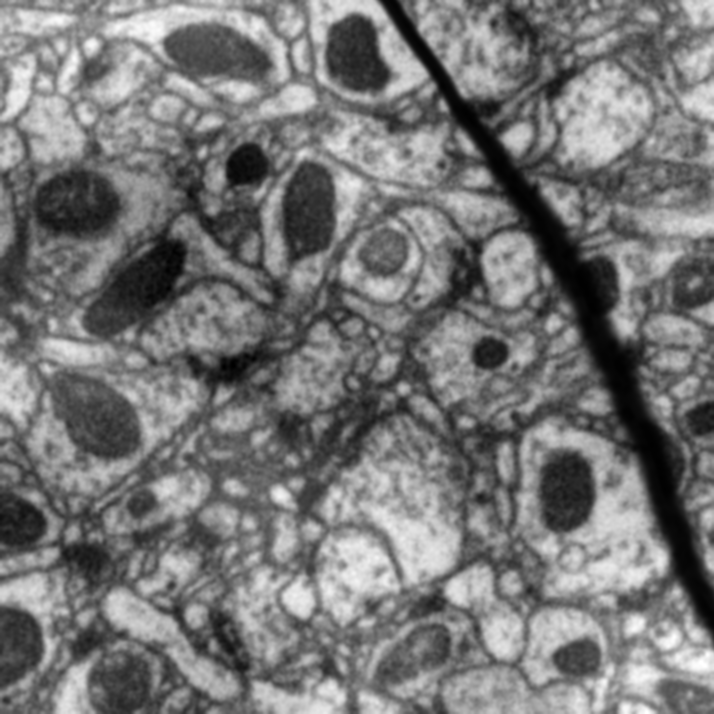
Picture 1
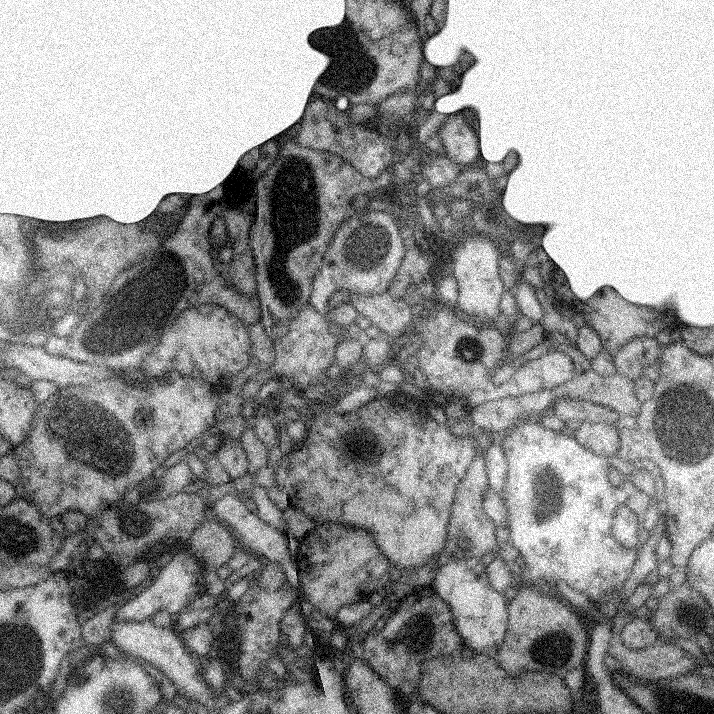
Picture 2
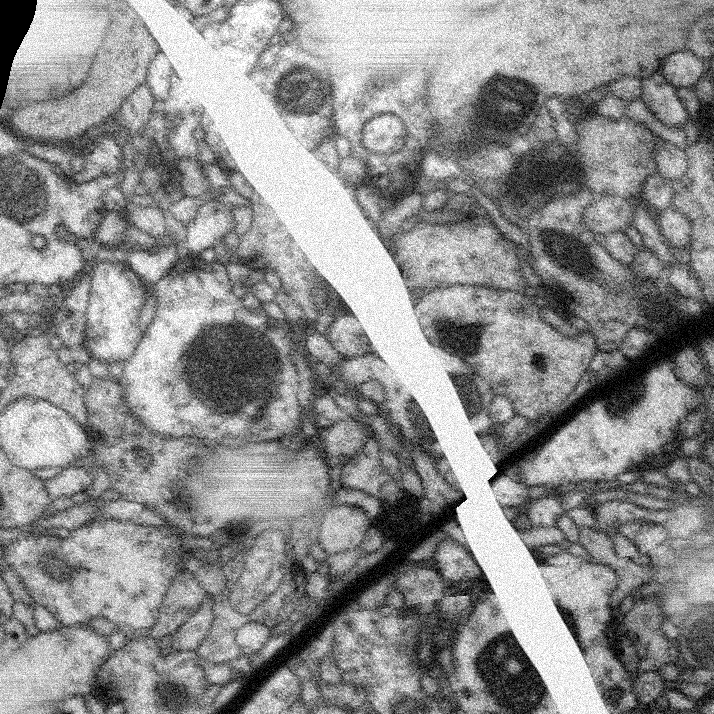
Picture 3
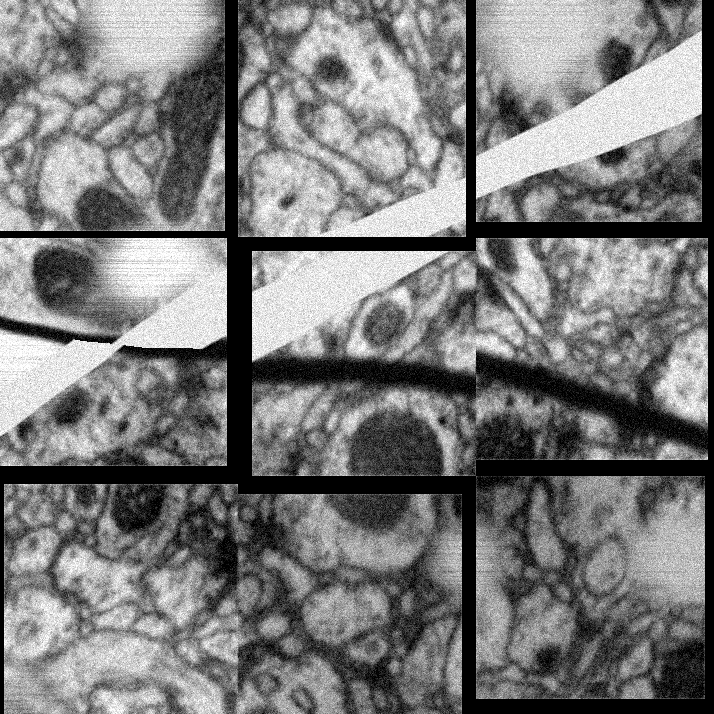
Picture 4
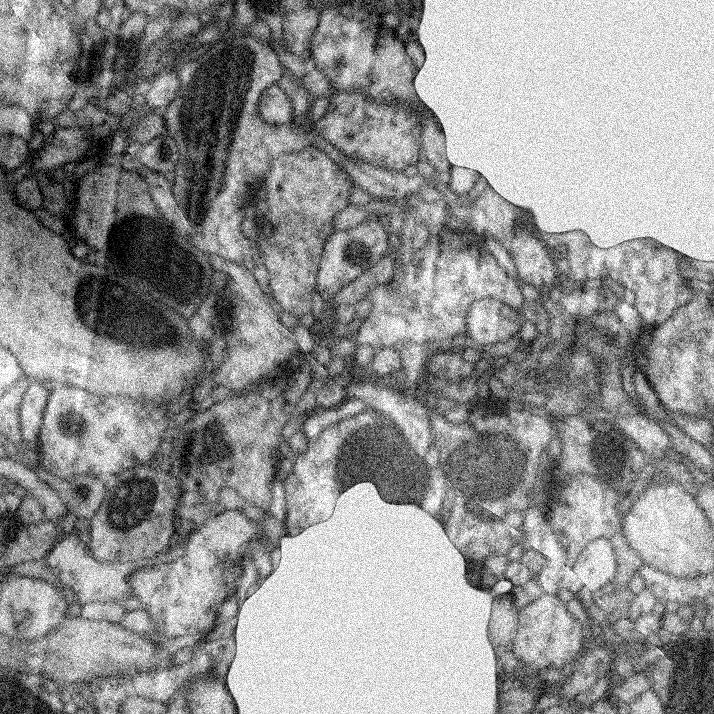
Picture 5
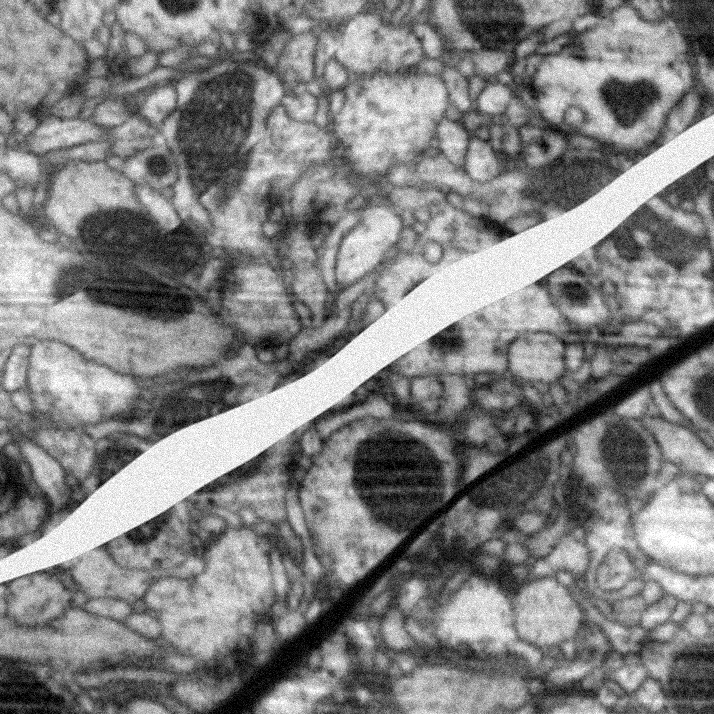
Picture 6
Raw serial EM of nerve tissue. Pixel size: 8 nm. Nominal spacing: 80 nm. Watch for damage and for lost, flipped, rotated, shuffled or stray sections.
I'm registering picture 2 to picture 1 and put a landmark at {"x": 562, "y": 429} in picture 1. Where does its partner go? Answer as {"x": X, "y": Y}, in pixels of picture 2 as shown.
{"x": 535, "y": 426}

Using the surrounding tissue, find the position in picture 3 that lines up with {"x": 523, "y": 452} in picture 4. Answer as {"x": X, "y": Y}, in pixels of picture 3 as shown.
{"x": 177, "y": 514}

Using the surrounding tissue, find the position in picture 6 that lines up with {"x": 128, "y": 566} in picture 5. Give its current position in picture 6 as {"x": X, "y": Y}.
{"x": 144, "y": 572}

